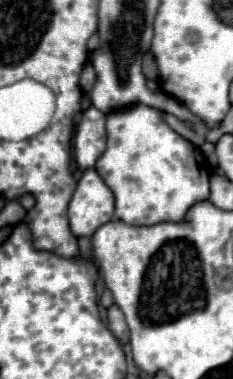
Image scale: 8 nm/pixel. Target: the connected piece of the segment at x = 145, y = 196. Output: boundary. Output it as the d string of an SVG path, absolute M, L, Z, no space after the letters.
M146 105L108 115L106 151L94 169L114 193L114 217L128 225L180 223L192 205L210 199L210 165L200 149L172 131L158 109Z

